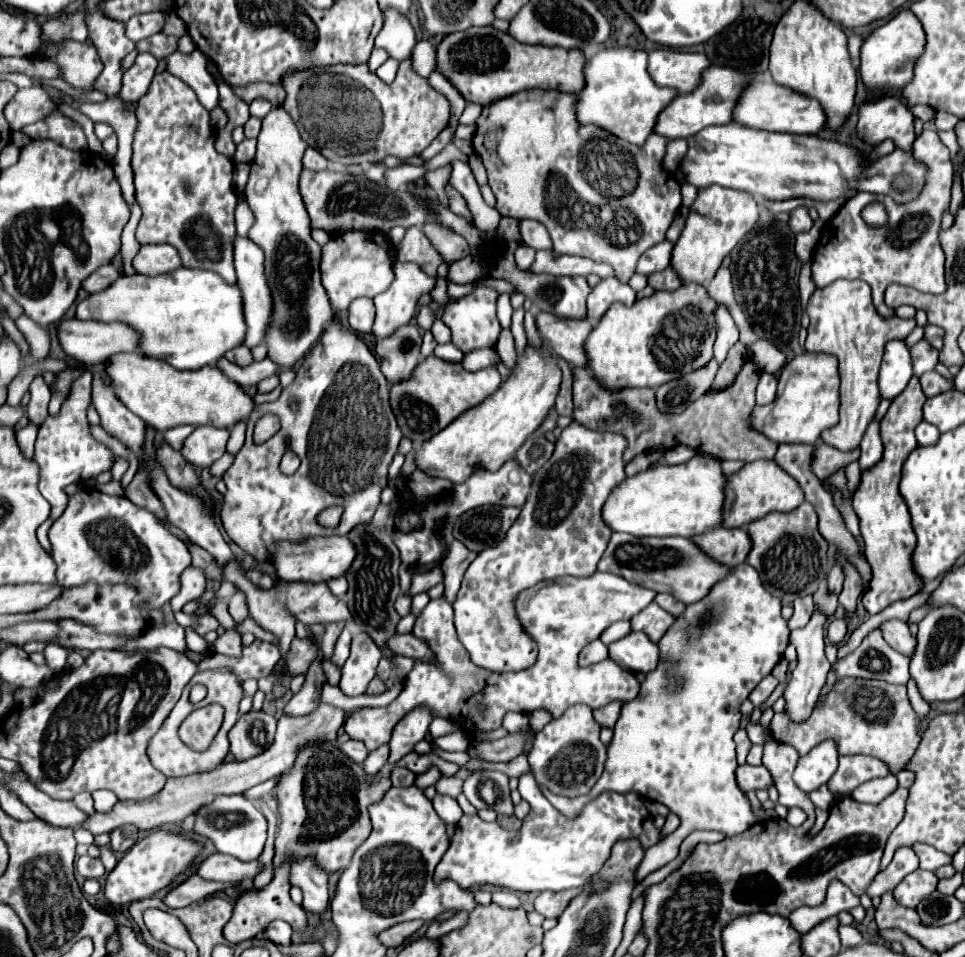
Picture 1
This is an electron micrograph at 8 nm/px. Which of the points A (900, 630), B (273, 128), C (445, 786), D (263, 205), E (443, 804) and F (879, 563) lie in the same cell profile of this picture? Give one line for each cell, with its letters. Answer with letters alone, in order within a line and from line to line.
A
B D
C
E
F

